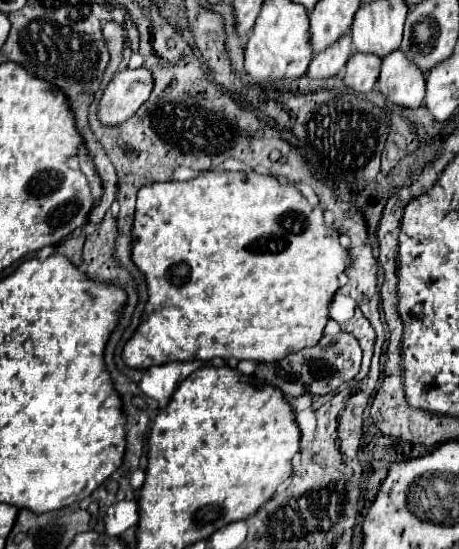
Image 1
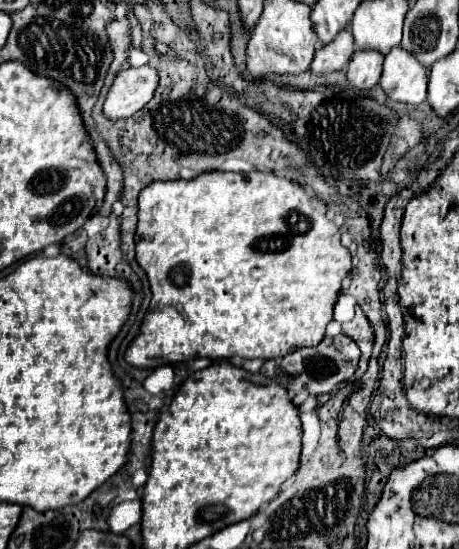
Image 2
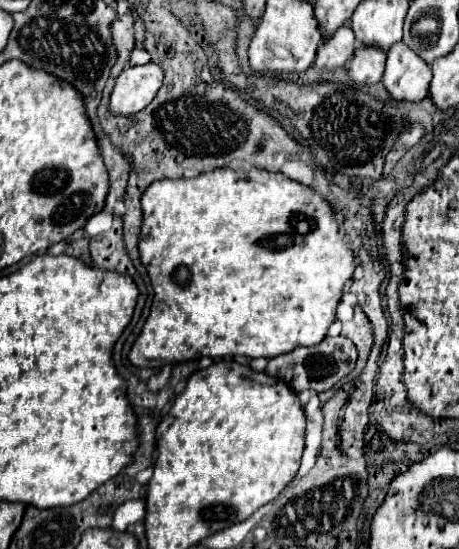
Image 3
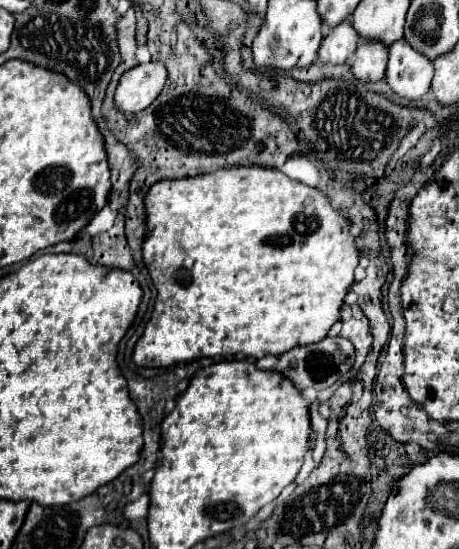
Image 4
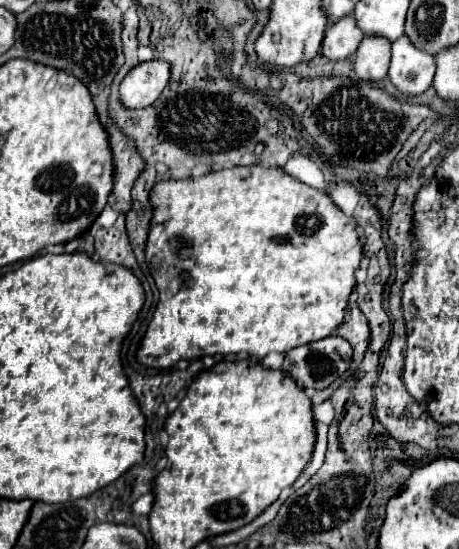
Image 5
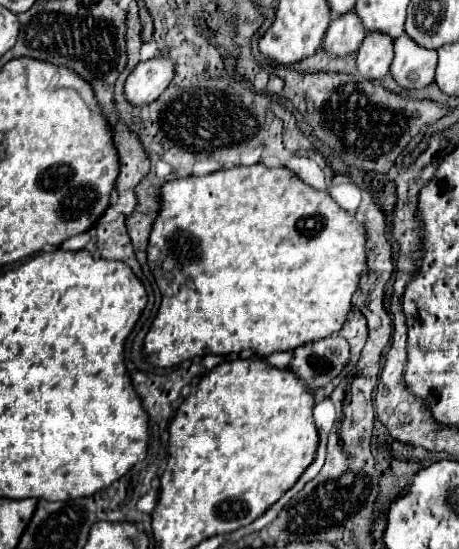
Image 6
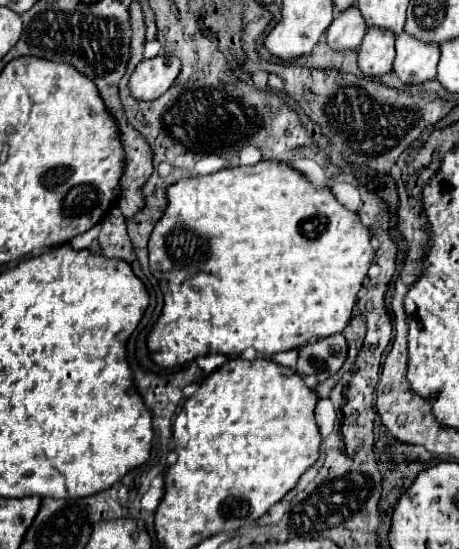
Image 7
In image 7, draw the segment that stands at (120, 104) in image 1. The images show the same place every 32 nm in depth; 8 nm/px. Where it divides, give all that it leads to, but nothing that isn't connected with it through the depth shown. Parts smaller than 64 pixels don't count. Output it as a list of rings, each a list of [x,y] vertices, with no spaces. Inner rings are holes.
[[[156,56],[142,60],[130,76],[130,96],[140,102],[150,102],[162,96],[180,72],[180,60],[174,56]]]

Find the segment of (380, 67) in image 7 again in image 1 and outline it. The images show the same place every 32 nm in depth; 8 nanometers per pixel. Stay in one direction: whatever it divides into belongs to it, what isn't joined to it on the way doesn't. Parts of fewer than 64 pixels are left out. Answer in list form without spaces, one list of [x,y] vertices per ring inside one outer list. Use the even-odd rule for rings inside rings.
[[[352,54],[346,64],[344,84],[356,92],[370,92],[378,80],[382,60],[372,54]]]

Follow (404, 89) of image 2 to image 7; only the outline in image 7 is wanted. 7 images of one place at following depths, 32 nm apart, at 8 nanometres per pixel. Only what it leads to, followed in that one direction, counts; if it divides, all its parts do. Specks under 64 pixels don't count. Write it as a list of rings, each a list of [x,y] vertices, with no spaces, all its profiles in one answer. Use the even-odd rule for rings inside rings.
[[[406,32],[396,38],[396,60],[392,72],[408,86],[426,84],[436,76],[436,64],[440,48],[436,44],[424,44]]]

